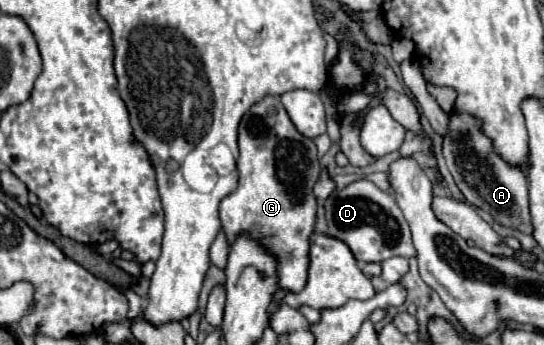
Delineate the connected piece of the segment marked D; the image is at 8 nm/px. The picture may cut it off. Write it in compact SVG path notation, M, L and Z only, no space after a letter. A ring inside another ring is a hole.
M355 181L343 191L331 193L325 201L325 209L329 235L345 241L357 261L381 263L397 255L407 259L415 255L411 231L405 223L405 217L401 215L401 209L397 207L397 201L389 193L377 189L371 181Z

